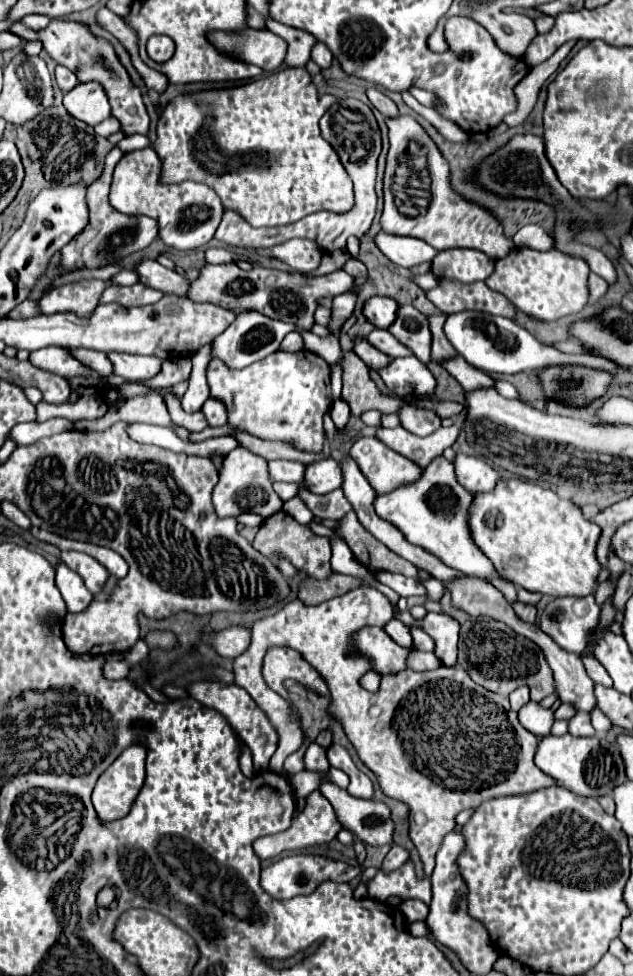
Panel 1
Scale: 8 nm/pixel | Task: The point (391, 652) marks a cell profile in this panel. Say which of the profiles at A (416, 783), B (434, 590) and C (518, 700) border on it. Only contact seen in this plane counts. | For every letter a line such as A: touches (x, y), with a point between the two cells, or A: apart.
A: touches (365, 626)
B: apart
C: apart

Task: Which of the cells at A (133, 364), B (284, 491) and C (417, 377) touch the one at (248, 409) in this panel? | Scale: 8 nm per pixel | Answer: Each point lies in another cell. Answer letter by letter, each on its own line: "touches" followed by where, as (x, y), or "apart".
A: apart
B: apart
C: apart

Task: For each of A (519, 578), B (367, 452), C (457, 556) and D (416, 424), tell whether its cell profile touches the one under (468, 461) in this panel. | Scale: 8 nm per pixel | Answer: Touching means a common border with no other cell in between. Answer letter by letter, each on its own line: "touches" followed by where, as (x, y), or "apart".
A: touches (489, 490)
B: apart
C: touches (458, 481)
D: apart

